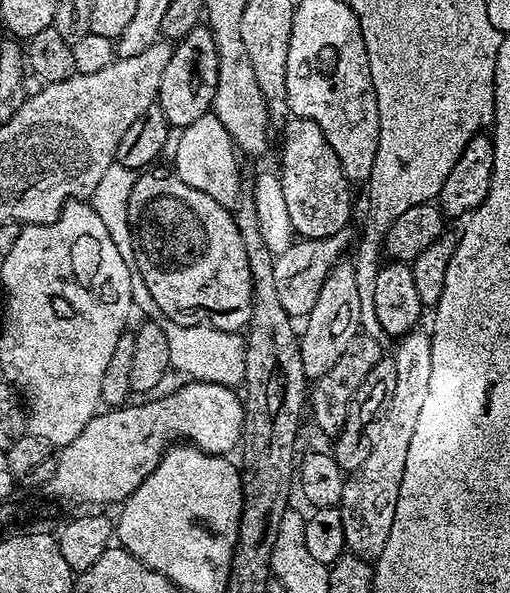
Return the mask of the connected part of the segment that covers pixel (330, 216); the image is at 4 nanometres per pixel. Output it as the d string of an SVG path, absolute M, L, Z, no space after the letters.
M291 115L284 131L280 175L295 233L303 240L345 233L354 208L354 196L350 193L352 182L346 177L340 158L336 158L336 150L328 146L328 138L324 138L320 126L308 118Z

